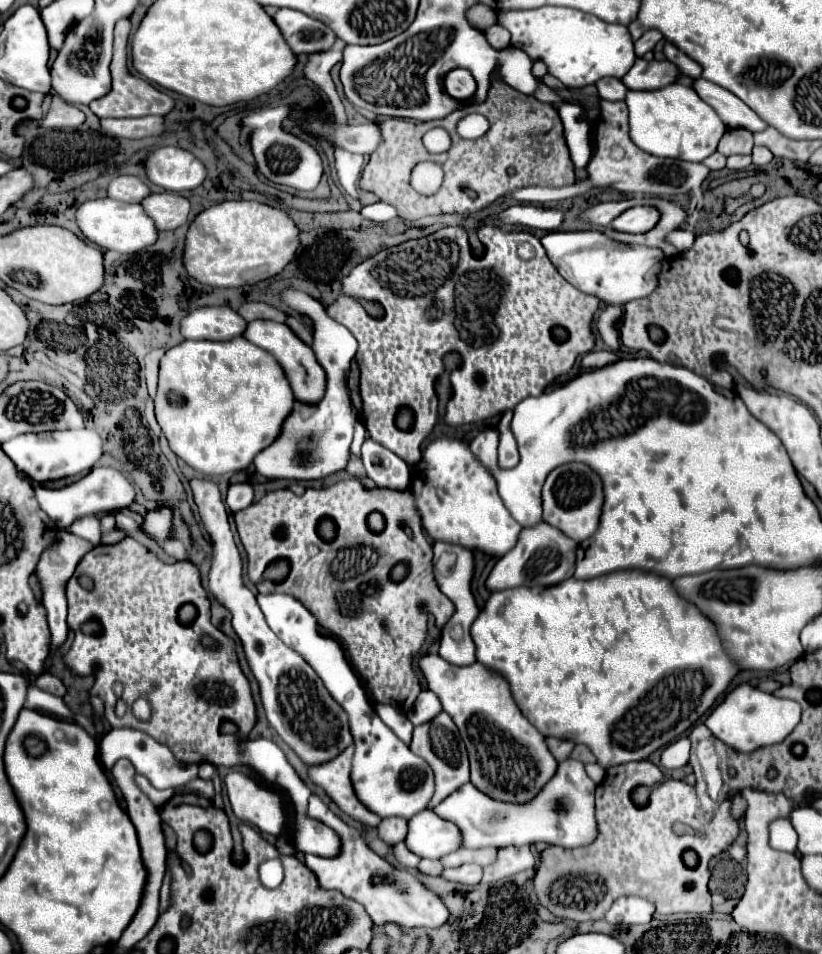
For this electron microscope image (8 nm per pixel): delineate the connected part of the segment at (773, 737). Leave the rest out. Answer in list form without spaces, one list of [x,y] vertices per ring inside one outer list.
[[[740,684],[712,710],[712,714],[706,718],[704,724],[726,746],[748,754],[762,746],[772,746],[772,744],[784,742],[784,738],[796,728],[798,722],[800,722],[800,704],[798,702],[778,698],[774,694],[752,688],[748,684]]]

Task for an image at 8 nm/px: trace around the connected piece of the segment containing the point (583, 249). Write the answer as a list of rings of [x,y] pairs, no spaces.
[[[598,230],[584,232],[550,232],[542,238],[546,254],[556,270],[572,286],[586,294],[594,294],[610,306],[624,306],[630,300],[652,294],[658,286],[664,252],[660,248],[622,244]]]

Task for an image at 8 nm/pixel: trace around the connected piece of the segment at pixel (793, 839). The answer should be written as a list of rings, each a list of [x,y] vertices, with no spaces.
[[[774,820],[770,824],[770,846],[782,852],[796,852],[798,834],[792,828],[790,820]]]

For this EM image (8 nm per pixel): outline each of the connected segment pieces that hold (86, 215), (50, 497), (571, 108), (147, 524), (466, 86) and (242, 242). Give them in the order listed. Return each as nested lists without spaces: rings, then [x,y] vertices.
[[[102,198],[102,200],[90,200],[84,202],[78,212],[76,212],[78,226],[82,234],[106,248],[106,250],[116,250],[116,252],[138,252],[146,246],[152,246],[158,240],[158,228],[154,226],[154,220],[142,210],[140,204],[128,204],[128,202],[118,202],[112,198]]]
[[[96,466],[90,470],[88,476],[84,476],[82,480],[64,486],[60,490],[52,490],[52,488],[34,488],[36,500],[40,504],[40,508],[56,522],[58,528],[70,526],[76,518],[86,516],[86,514],[98,514],[98,512],[112,512],[116,508],[128,508],[134,502],[134,482],[128,480],[126,474],[122,474],[120,470],[114,468],[104,468],[104,466]]]
[[[562,102],[558,106],[558,112],[564,122],[564,136],[566,136],[574,166],[586,168],[592,156],[589,134],[591,126],[586,118],[586,112],[576,102]]]
[[[160,506],[160,508],[144,514],[142,530],[156,540],[170,540],[172,538],[172,526],[174,526],[172,508],[168,508],[168,506]]]
[[[456,68],[444,76],[444,88],[456,100],[470,100],[476,92],[476,82],[468,70]]]
[[[226,200],[204,210],[190,224],[184,266],[198,282],[214,288],[236,288],[280,274],[298,248],[300,230],[284,210],[260,202]]]

